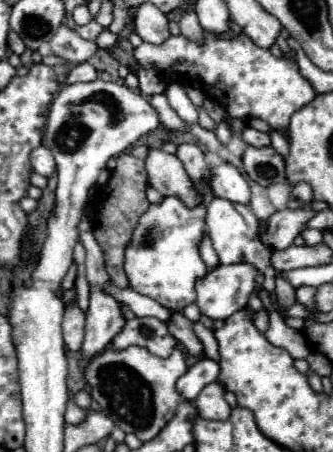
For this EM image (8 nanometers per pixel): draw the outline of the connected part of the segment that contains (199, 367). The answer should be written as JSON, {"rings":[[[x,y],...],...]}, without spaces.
{"rings":[[[201,356],[179,380],[177,380],[177,390],[185,400],[195,400],[197,394],[211,382],[215,382],[219,376],[219,362]]]}

